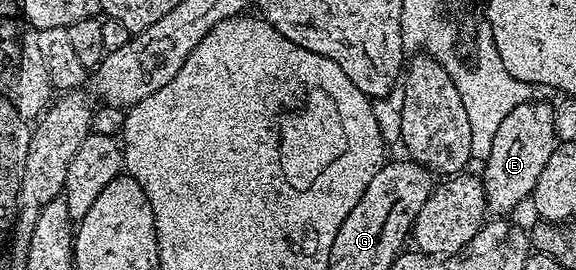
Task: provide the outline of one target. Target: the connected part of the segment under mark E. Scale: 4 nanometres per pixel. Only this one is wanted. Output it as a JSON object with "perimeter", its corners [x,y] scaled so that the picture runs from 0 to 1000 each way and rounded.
{"perimeter":[[[922,374],[889,404],[875,452],[861,478],[861,507],[854,507],[854,567],[840,596],[844,619],[833,633],[833,659],[844,719],[844,774],[852,800],[878,804],[906,748],[918,741],[931,700],[931,670],[938,670],[938,641],[944,611],[951,611],[951,581],[958,581],[962,548],[972,519],[962,470],[964,400],[948,381]]]}

